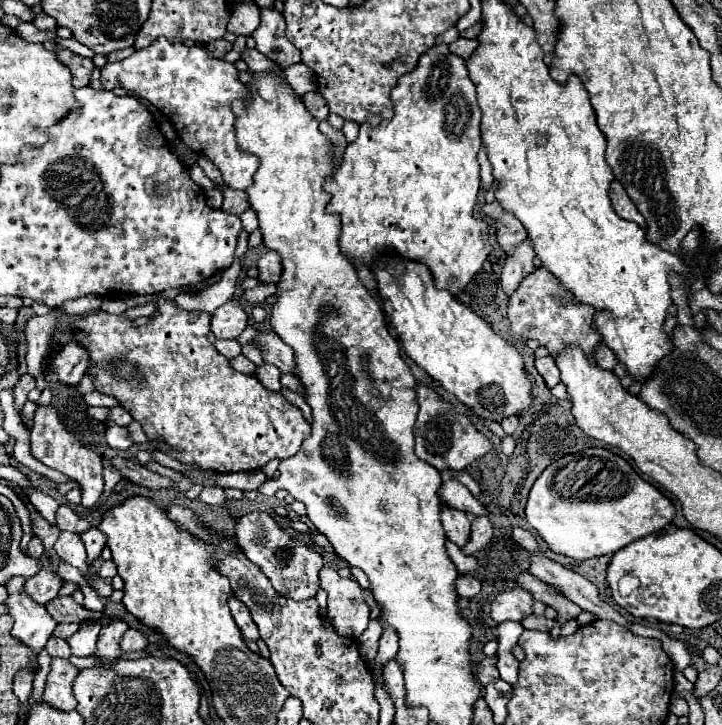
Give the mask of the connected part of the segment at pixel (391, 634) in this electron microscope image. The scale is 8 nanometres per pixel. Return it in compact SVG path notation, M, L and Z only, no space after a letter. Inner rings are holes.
M384 626L382 638L380 638L380 648L378 648L378 656L376 656L376 666L378 666L378 674L382 672L384 664L394 658L398 654L398 634L392 626Z

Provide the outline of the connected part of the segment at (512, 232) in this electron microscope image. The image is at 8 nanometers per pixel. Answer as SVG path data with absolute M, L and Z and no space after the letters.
M498 202L484 204L480 208L480 214L484 218L492 220L498 244L504 248L504 252L508 256L512 256L516 246L526 238L526 228L520 224L520 220L516 220L516 216L512 216L512 212L506 212L504 208L500 208Z

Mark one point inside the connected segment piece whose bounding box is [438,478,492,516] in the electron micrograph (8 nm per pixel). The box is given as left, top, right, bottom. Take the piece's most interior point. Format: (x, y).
(452, 494)

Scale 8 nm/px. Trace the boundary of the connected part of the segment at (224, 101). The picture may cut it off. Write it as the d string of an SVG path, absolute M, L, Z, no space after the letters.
M164 38L154 40L148 48L136 50L130 58L120 60L120 62L106 62L102 68L102 86L104 90L112 91L114 88L126 88L134 92L136 96L148 100L154 104L160 112L170 112L170 121L173 123L176 132L188 144L194 152L200 152L208 156L216 168L222 172L226 186L236 188L236 190L246 190L248 184L252 184L252 176L260 164L256 156L240 150L236 144L236 132L234 132L234 122L236 116L230 110L230 102L236 98L248 96L248 88L238 80L238 70L232 62L224 62L218 58L212 58L206 54L202 46L184 46L184 44L170 44Z

